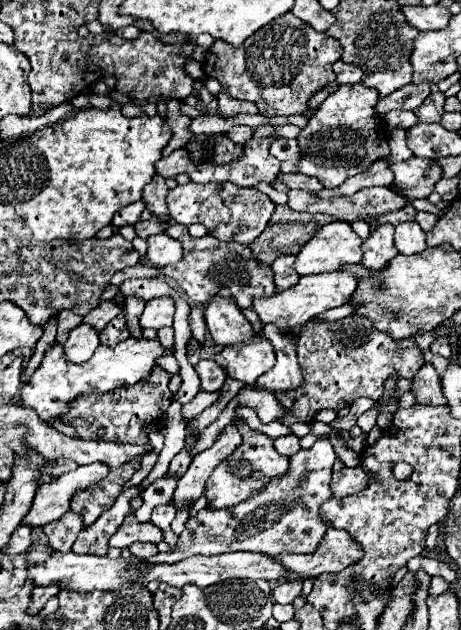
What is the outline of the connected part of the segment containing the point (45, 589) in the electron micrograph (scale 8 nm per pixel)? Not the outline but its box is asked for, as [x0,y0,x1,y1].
[28,584,60,614]

